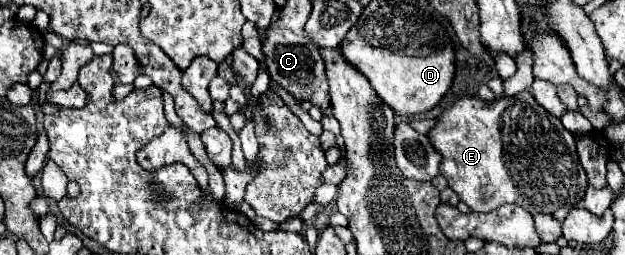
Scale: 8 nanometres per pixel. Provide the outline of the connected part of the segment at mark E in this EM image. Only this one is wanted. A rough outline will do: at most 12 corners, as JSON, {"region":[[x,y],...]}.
{"region":[[528,92],[428,132],[474,212],[584,198],[574,136]]}

